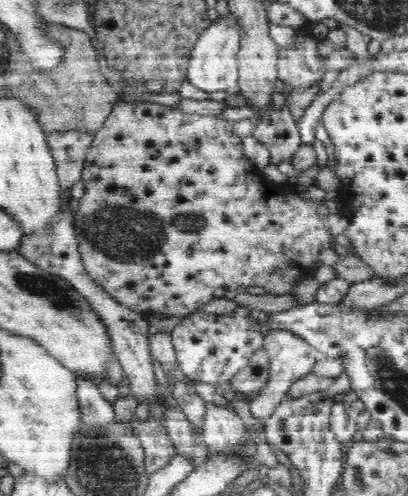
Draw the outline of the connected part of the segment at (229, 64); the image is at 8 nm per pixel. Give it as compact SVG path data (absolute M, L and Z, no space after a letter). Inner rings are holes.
M235 14L227 18L218 18L210 24L206 31L199 37L192 48L189 57L188 69L184 77L188 78L190 85L208 93L226 91L236 88L239 78L238 50L240 50L240 22Z

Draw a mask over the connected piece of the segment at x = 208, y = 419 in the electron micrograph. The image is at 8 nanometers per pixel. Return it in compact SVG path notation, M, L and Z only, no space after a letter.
M207 403L202 422L202 438L209 452L239 449L245 434L246 425L235 411L226 407Z

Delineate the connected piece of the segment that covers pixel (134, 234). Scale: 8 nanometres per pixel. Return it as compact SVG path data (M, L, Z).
M120 100L114 105L102 128L95 132L82 172L84 193L78 201L75 231L78 233L79 253L84 268L112 299L141 315L186 316L198 312L203 304L223 298L228 291L236 291L239 287L262 287L270 295L282 295L292 293L298 282L315 278L315 269L321 264L320 252L332 246L330 230L324 224L328 208L322 201L304 198L304 193L295 191L289 182L270 184L261 170L246 159L243 138L234 133L234 123L214 115L184 113L176 106Z

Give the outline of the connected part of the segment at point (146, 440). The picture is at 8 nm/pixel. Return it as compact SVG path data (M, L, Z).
M134 415L129 422L144 449L143 463L148 476L162 470L178 454L174 440L167 433L167 429L164 425L159 424L154 417L138 421Z

